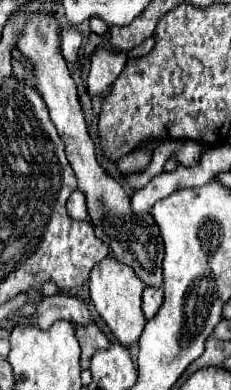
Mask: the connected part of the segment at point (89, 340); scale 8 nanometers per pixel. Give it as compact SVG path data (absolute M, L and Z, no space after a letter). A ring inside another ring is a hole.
M96 324L76 326L76 336L78 336L78 342L82 346L82 360L80 360L82 368L88 368L90 366L90 358L92 358L94 352L104 350L104 348L110 346L108 336Z

